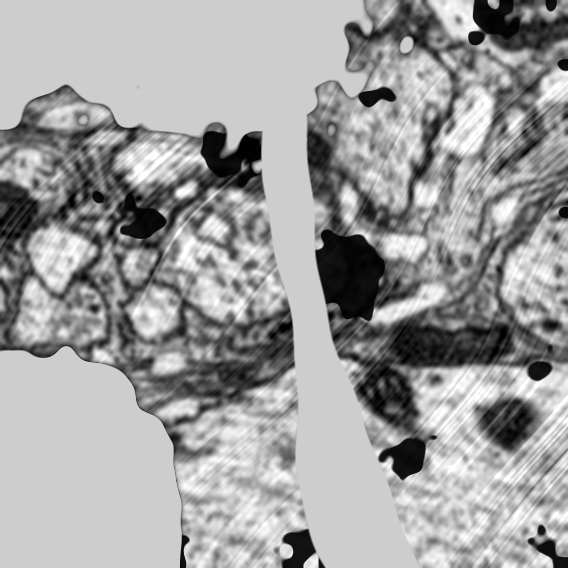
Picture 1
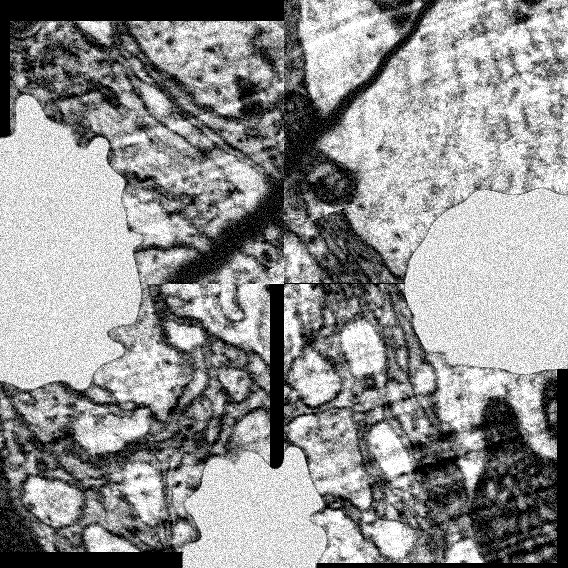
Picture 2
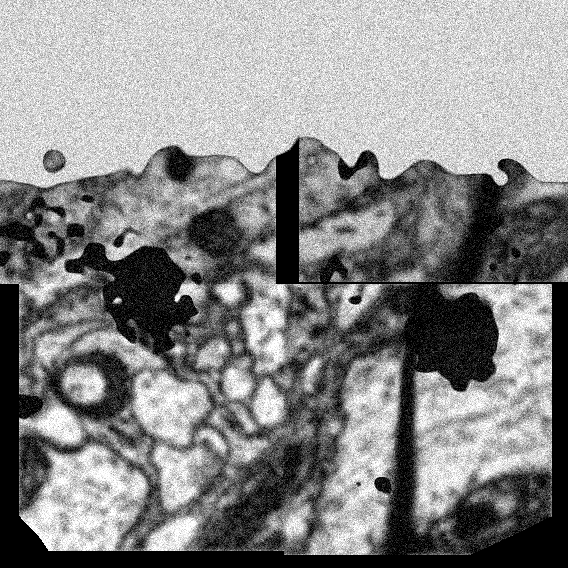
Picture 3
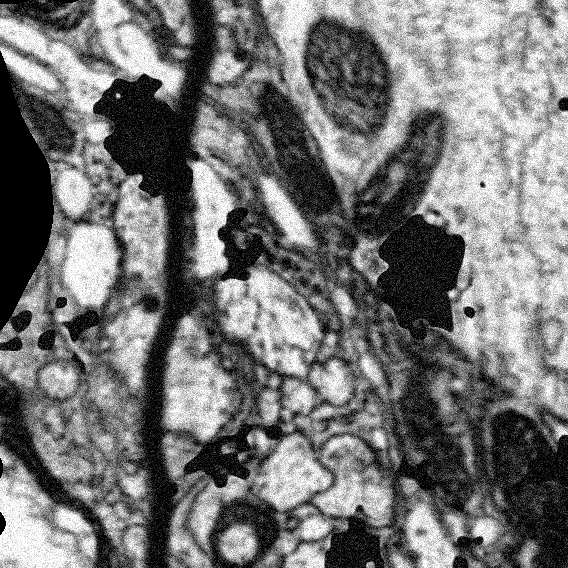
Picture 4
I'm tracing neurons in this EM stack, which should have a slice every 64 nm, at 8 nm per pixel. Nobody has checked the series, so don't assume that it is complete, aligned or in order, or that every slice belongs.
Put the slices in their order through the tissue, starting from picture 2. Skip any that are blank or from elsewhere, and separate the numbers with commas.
2, 1, 4, 3

